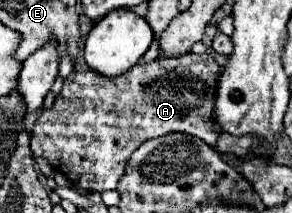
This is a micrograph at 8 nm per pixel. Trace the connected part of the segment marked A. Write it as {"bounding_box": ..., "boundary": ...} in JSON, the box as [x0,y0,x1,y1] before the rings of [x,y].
{"bounding_box":[33,54,221,192],"boundary":[[[183,54],[179,58],[155,60],[149,64],[137,64],[119,78],[103,78],[103,74],[73,72],[59,96],[55,98],[53,108],[43,110],[33,126],[33,156],[43,156],[49,164],[63,172],[77,188],[87,192],[115,190],[119,178],[123,178],[125,164],[129,156],[149,138],[163,136],[169,132],[185,132],[205,140],[209,146],[217,146],[219,130],[213,120],[217,82],[221,78],[219,64],[209,54]]]}

